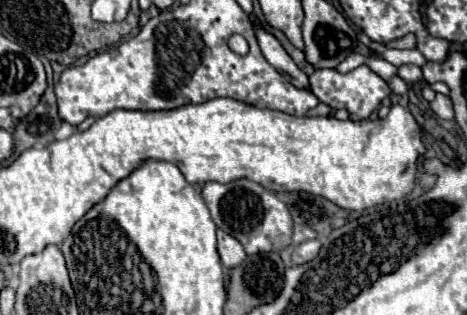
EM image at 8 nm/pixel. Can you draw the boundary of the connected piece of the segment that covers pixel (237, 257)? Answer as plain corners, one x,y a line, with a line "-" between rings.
218,230
218,254
226,268
236,268
246,260
246,252
242,244
222,230

